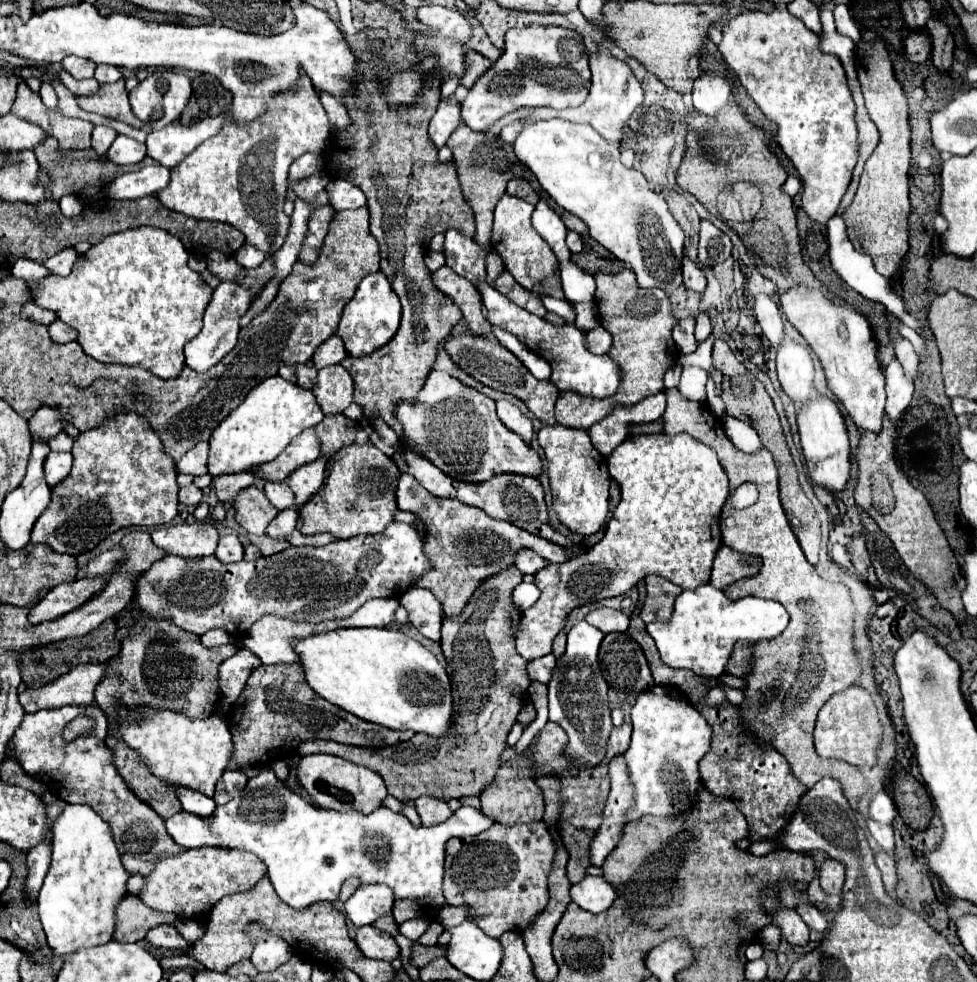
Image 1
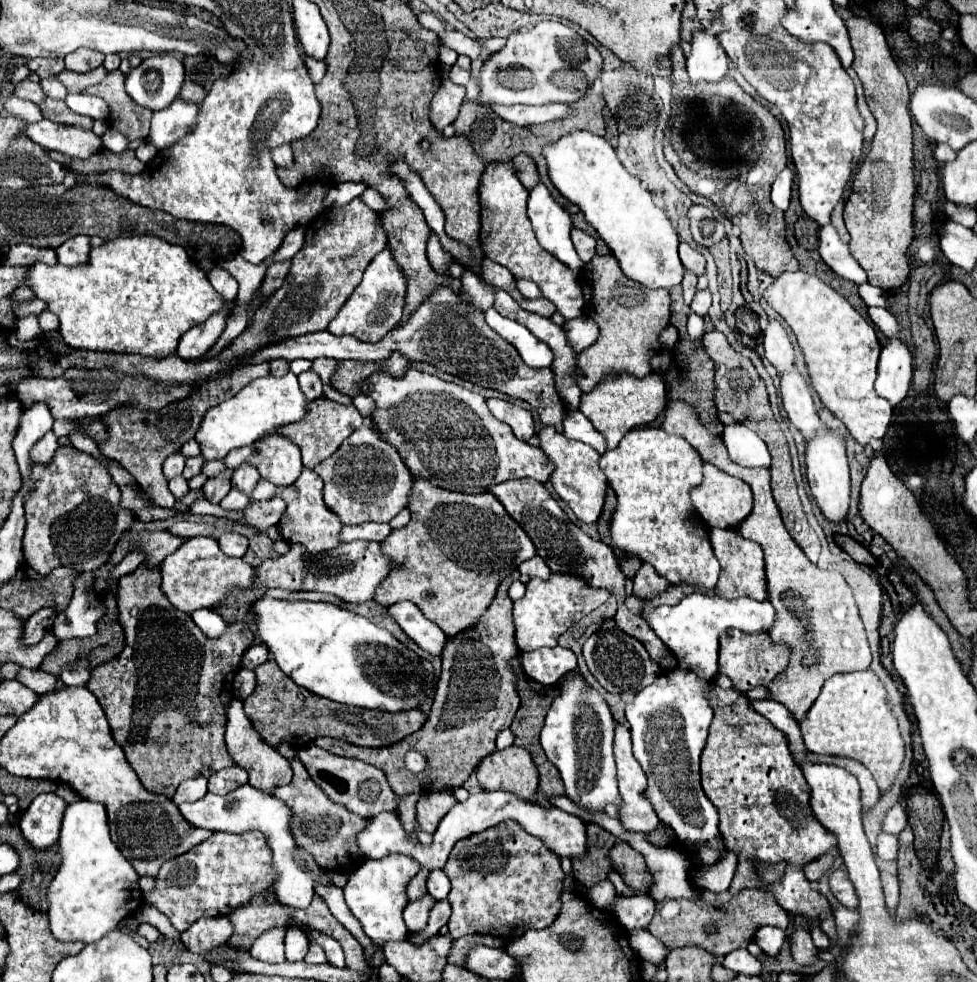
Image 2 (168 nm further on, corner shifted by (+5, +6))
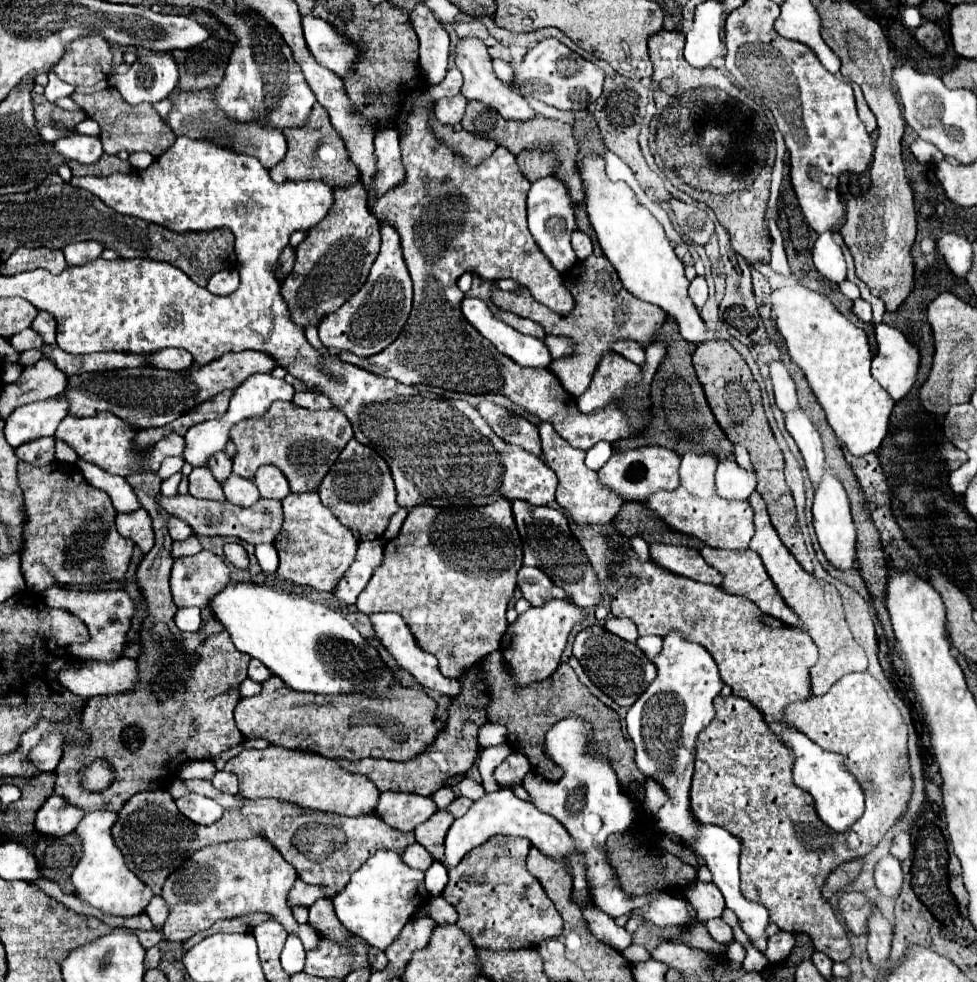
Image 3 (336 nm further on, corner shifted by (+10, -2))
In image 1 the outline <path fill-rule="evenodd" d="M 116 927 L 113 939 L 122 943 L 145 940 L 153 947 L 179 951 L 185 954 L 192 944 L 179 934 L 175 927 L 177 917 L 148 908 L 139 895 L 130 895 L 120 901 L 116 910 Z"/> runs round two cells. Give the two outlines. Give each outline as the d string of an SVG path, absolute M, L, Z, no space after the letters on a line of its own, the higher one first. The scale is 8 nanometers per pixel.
M130 895L120 901L116 910L116 927L113 939L122 943L137 943L145 940L151 928L157 924L175 922L177 917L172 914L156 912L148 908L139 895Z
M175 922L157 924L155 928L151 928L145 939L153 947L168 949L170 952L179 951L180 954L187 953L192 947L192 944L176 930Z

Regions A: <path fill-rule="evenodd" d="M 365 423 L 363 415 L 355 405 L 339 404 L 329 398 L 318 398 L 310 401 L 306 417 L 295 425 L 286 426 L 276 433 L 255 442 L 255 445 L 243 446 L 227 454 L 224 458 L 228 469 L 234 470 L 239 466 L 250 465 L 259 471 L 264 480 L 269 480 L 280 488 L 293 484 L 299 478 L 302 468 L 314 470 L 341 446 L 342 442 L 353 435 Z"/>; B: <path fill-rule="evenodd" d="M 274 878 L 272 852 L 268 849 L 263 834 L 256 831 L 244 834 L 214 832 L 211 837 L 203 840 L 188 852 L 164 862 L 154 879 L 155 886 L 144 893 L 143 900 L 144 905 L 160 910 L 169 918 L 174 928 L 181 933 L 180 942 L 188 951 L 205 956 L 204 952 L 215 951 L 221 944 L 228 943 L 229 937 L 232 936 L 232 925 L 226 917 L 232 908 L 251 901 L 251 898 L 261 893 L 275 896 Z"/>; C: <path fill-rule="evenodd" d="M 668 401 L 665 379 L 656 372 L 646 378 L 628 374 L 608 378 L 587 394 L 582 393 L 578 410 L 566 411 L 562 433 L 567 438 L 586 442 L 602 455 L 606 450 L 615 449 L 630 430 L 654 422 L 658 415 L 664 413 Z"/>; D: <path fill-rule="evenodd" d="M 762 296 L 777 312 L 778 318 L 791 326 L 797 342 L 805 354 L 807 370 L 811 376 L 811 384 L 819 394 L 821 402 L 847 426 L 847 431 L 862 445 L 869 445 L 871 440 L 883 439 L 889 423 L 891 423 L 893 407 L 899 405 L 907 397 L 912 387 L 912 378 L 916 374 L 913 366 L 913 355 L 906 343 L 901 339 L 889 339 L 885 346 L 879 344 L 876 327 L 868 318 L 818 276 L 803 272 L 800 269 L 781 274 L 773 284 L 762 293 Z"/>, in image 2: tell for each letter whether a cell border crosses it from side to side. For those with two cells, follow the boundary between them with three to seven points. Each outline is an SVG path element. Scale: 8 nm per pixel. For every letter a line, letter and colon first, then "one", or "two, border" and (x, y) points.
A: two, border (276, 432), (288, 437), (298, 447), (304, 467)
B: two, border (225, 916), (203, 916), (193, 921), (181, 933)
C: two, border (578, 408), (603, 438), (606, 449)
D: two, border (882, 347), (877, 359), (877, 373), (873, 389), (892, 407)

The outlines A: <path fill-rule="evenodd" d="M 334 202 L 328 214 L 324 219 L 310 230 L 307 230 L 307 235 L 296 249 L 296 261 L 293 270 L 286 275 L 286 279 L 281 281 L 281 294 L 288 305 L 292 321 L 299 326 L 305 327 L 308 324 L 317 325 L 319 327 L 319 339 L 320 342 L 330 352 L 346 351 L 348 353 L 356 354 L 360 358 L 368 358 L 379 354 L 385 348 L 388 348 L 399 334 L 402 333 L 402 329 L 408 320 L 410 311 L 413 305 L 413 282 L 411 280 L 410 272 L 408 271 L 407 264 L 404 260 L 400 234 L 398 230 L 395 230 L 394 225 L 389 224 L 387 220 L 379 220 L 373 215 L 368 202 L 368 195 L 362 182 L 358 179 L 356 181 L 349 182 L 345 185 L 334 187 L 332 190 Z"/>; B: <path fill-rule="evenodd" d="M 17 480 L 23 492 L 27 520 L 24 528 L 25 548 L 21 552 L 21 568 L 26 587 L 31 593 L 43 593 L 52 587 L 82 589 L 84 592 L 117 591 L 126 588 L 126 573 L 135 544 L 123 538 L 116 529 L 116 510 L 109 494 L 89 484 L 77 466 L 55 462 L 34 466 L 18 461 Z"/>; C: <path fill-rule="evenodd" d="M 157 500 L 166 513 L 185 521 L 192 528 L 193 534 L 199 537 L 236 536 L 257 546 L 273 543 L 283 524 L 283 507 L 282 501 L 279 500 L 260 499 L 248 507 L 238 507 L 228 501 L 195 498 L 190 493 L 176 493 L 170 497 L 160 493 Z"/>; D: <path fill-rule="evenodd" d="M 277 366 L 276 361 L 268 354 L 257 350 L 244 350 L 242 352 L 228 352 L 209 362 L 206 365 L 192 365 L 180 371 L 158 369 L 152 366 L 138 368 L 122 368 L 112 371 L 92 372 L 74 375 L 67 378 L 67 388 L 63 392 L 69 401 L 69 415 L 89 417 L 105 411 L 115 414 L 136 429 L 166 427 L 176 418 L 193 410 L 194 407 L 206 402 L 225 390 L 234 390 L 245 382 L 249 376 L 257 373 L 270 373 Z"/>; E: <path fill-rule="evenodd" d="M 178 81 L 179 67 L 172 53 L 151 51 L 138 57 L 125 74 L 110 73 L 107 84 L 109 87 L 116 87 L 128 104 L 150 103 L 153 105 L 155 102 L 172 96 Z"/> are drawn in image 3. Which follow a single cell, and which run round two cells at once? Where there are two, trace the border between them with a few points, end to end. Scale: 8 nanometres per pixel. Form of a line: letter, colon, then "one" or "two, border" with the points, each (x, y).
A: two, border (379, 220), (380, 247), (370, 266), (365, 282), (336, 309), (328, 313), (318, 325)
B: one
C: one
D: one
E: one

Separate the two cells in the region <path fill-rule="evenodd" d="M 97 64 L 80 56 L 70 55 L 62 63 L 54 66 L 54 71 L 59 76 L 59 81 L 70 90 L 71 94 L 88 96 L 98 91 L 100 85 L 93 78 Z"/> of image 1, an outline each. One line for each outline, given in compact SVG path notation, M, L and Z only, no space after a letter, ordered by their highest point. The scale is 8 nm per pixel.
M75 55L67 56L62 60L60 65L62 65L70 75L77 78L77 80L93 78L94 70L97 68L97 64L95 64L93 60L87 60L87 58Z
M56 64L54 71L59 76L59 81L70 90L71 94L78 96L88 96L98 91L100 85L94 78L80 79L74 78L69 72L65 71L62 65Z

